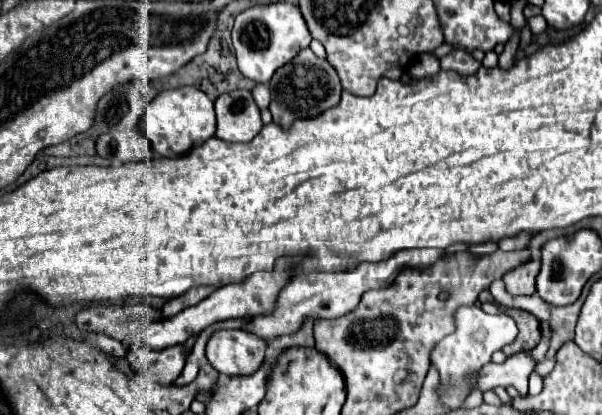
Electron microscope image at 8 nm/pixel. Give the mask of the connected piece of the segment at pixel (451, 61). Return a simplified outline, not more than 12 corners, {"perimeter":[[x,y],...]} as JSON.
{"perimeter":[[463,49],[441,57],[441,69],[475,73],[481,63]]}

